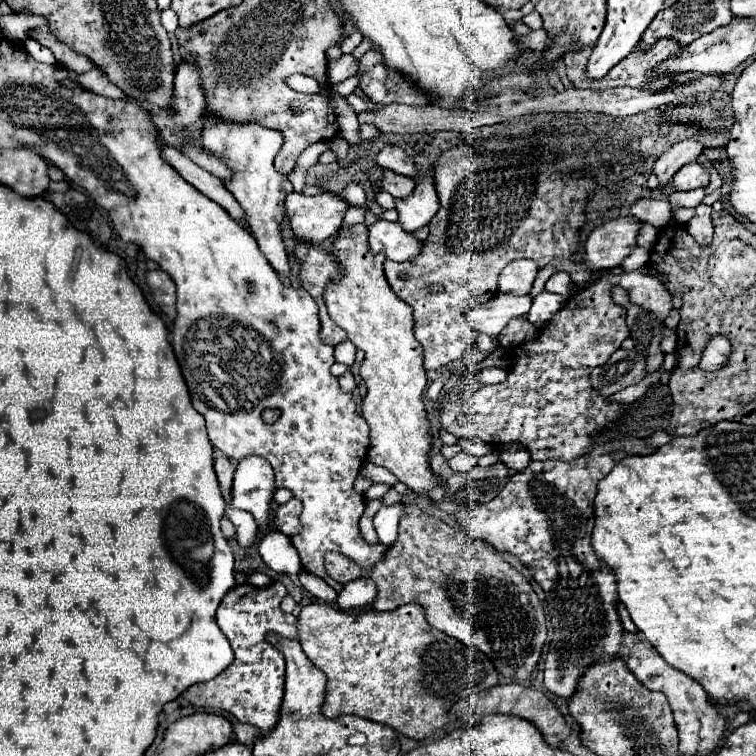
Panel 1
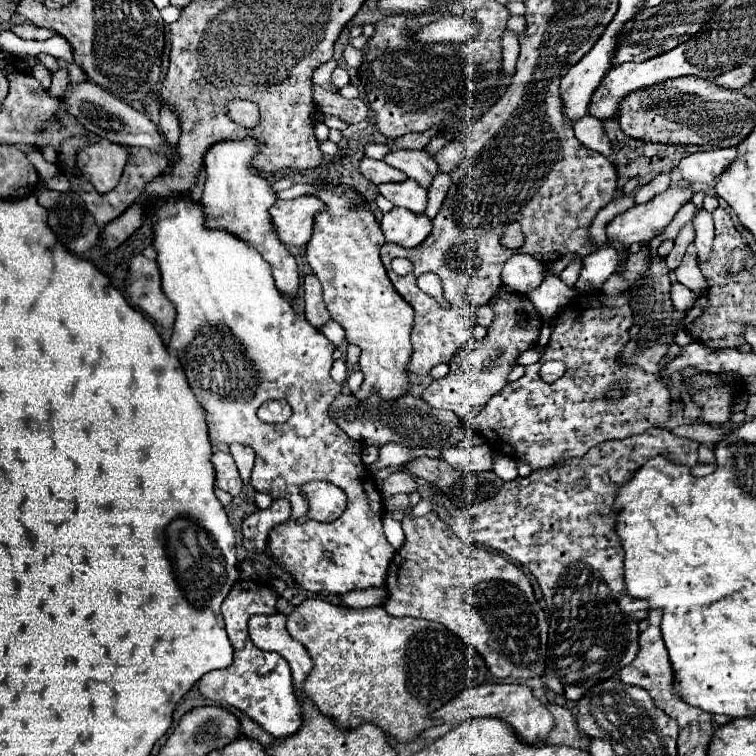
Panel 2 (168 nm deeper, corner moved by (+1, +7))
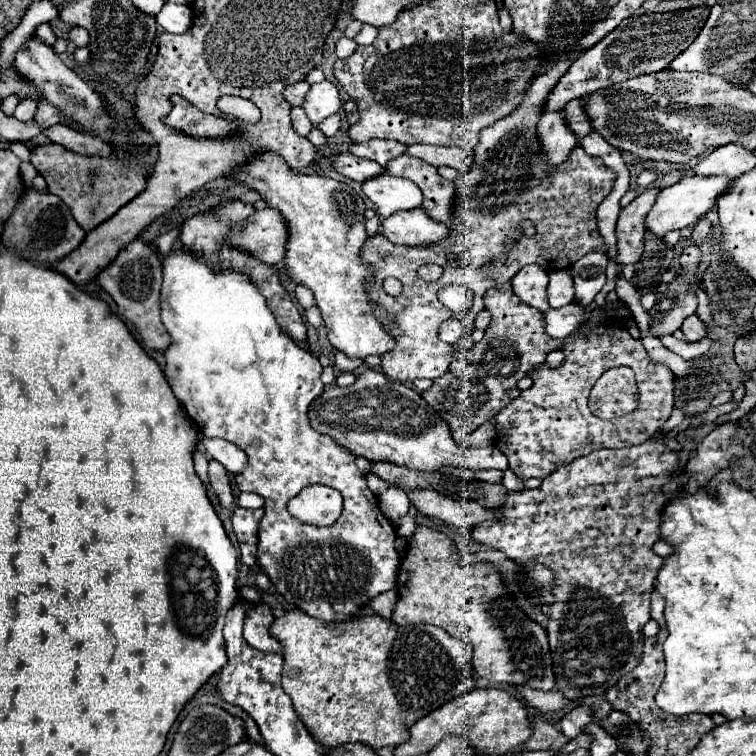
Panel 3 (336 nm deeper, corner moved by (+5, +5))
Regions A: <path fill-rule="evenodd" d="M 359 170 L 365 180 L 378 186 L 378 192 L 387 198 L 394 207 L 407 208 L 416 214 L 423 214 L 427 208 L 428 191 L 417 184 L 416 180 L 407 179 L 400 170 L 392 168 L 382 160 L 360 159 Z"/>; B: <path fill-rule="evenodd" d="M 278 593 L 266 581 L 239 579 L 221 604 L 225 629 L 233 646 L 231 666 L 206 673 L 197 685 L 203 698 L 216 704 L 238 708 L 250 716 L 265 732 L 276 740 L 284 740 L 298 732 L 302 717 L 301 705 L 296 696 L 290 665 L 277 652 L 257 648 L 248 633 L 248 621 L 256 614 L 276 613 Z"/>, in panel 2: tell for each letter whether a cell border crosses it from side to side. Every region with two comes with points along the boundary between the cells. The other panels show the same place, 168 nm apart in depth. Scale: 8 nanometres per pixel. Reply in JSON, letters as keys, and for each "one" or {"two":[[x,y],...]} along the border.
{"A":{"two":[[407,179],[386,181],[377,185]]},"B":"one"}

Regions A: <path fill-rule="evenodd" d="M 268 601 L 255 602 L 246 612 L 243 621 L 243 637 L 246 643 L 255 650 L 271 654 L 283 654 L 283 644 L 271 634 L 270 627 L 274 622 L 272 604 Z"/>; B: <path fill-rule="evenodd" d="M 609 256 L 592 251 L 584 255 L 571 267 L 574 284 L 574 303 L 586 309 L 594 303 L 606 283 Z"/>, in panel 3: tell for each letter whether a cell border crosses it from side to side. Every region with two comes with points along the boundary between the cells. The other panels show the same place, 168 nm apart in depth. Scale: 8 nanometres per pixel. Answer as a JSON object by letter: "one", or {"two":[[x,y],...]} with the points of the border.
{"A":"one","B":"one"}

